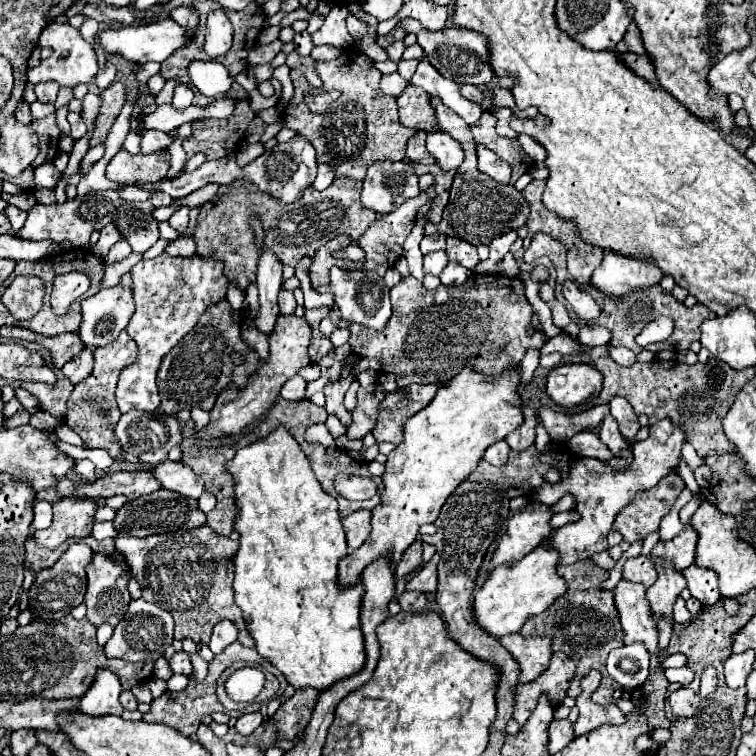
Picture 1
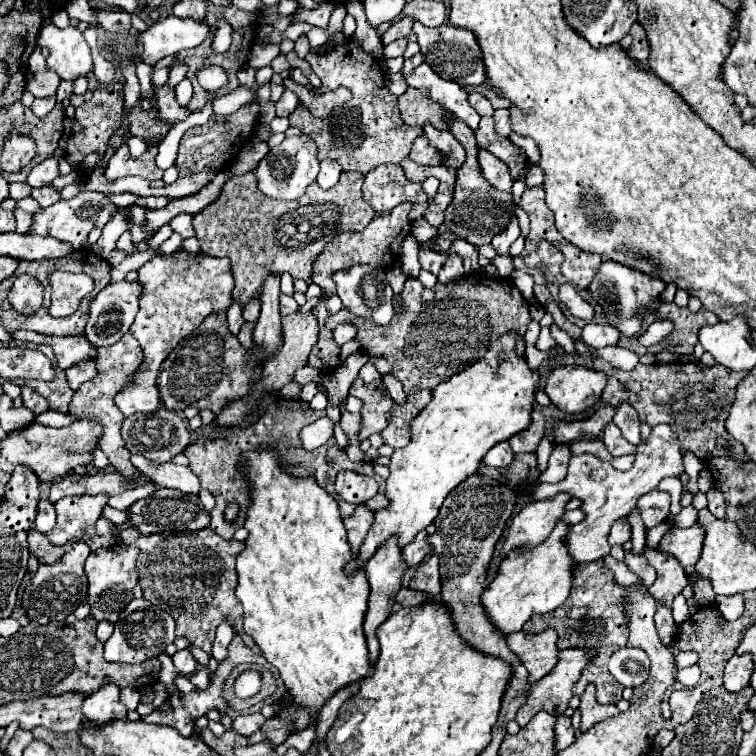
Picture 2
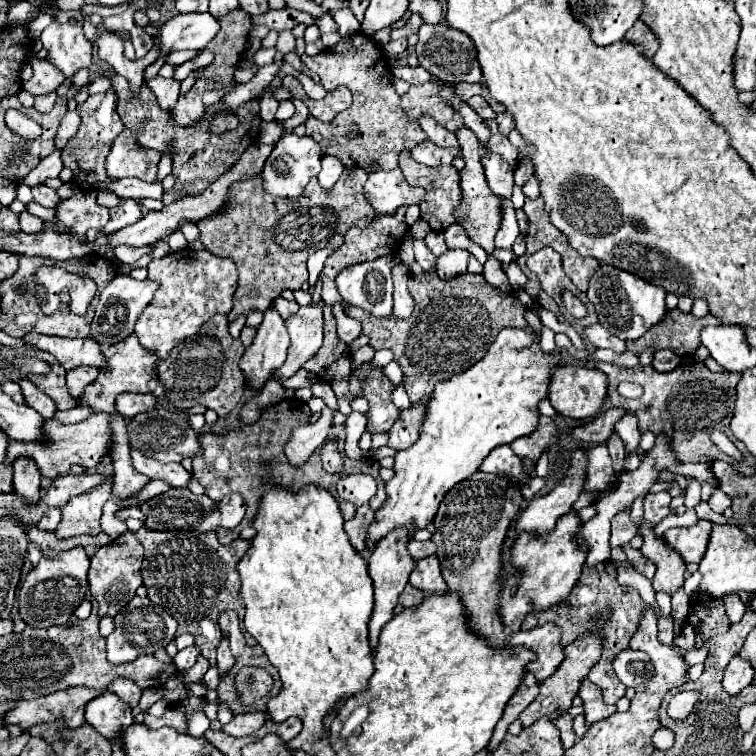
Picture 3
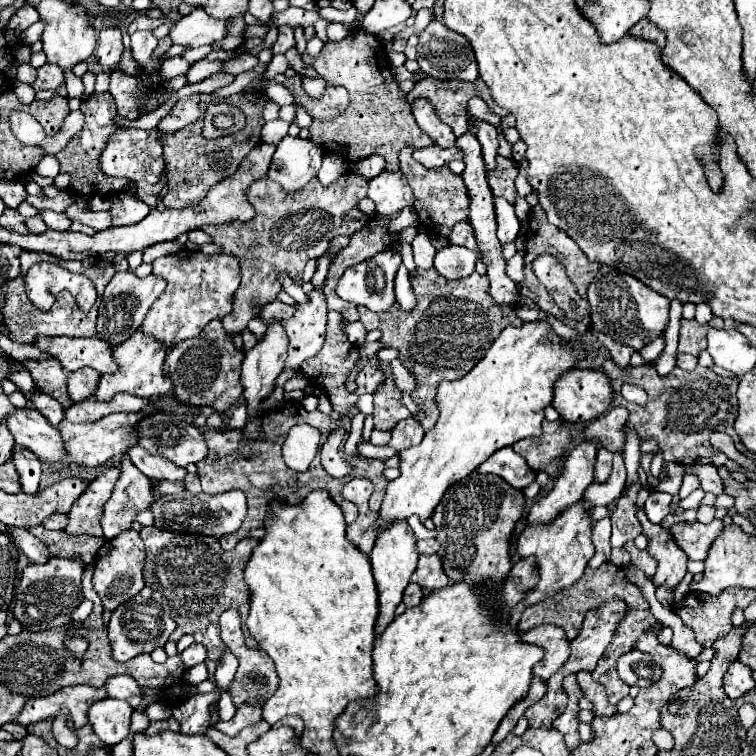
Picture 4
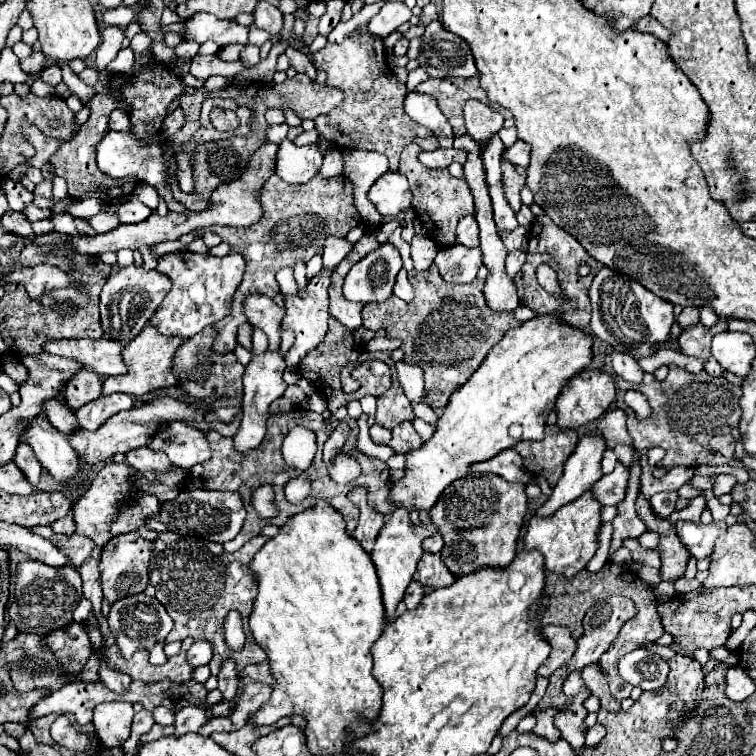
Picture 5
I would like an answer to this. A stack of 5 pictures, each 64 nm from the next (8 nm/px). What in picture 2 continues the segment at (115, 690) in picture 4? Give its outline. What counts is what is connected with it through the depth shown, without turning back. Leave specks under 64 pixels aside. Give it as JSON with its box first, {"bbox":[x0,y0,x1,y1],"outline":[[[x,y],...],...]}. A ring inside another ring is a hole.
{"bbox":[120,688,140,710],"outline":[[[122,688],[120,690],[120,702],[128,708],[128,710],[136,710],[136,706],[140,704],[140,694],[134,688]]]}

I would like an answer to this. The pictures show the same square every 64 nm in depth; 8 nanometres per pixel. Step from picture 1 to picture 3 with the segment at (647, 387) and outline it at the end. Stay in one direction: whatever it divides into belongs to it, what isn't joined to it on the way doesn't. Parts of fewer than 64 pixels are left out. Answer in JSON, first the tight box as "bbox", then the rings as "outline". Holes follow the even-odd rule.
{"bbox":[596,362,752,474],"outline":[[[596,362],[596,368],[602,370],[608,376],[608,396],[606,400],[612,406],[620,406],[624,410],[630,410],[638,416],[638,426],[640,430],[652,430],[654,434],[658,432],[670,432],[672,436],[672,448],[676,450],[678,458],[682,462],[714,462],[714,460],[726,460],[734,468],[738,466],[742,474],[752,472],[752,458],[748,458],[748,452],[742,442],[736,440],[736,448],[744,454],[744,460],[738,462],[724,452],[720,452],[712,440],[710,434],[714,430],[724,432],[730,440],[734,440],[728,424],[734,414],[734,400],[736,400],[736,384],[742,374],[738,372],[710,372],[702,364],[680,364],[670,372],[658,372],[652,366],[636,366],[636,368],[620,368],[616,364],[606,364],[606,362]],[[622,380],[636,382],[644,388],[642,398],[630,400],[622,398],[618,394],[618,384]]]}

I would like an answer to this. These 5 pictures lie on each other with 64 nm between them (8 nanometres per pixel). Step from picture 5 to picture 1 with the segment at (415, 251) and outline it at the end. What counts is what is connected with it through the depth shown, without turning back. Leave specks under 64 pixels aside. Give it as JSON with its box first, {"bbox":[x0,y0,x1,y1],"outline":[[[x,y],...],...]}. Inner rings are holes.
{"bbox":[424,250,448,276],"outline":[[[442,250],[424,256],[424,272],[426,272],[426,274],[440,276],[440,272],[444,270],[446,264],[448,264],[448,258],[446,258],[446,252],[442,252]]]}

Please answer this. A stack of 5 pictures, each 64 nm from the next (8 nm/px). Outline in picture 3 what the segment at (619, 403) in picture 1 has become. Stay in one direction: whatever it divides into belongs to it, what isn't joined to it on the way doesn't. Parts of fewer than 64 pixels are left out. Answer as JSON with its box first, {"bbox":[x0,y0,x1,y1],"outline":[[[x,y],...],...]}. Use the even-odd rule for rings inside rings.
{"bbox":[614,412,640,452],"outline":[[[624,412],[624,416],[620,418],[620,422],[616,422],[614,430],[620,434],[620,438],[626,444],[626,452],[634,452],[638,448],[640,442],[640,430],[638,430],[638,422],[636,416],[632,412]]]}

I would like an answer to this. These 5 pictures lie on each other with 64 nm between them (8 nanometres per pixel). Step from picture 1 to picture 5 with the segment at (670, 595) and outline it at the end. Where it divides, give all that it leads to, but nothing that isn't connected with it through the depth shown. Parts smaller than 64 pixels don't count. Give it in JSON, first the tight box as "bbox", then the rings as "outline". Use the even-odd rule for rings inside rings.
{"bbox":[636,496,690,582],"outline":[[[638,496],[636,512],[638,512],[640,520],[646,524],[646,528],[648,528],[650,532],[656,532],[656,534],[660,536],[658,548],[656,548],[656,552],[660,554],[660,560],[662,560],[660,578],[666,580],[666,582],[676,582],[678,578],[684,576],[686,564],[688,564],[688,560],[690,560],[690,554],[688,554],[688,550],[680,544],[680,540],[678,540],[678,536],[676,536],[676,530],[674,530],[674,524],[670,524],[668,520],[654,518],[648,500],[644,500],[642,496]]]}

